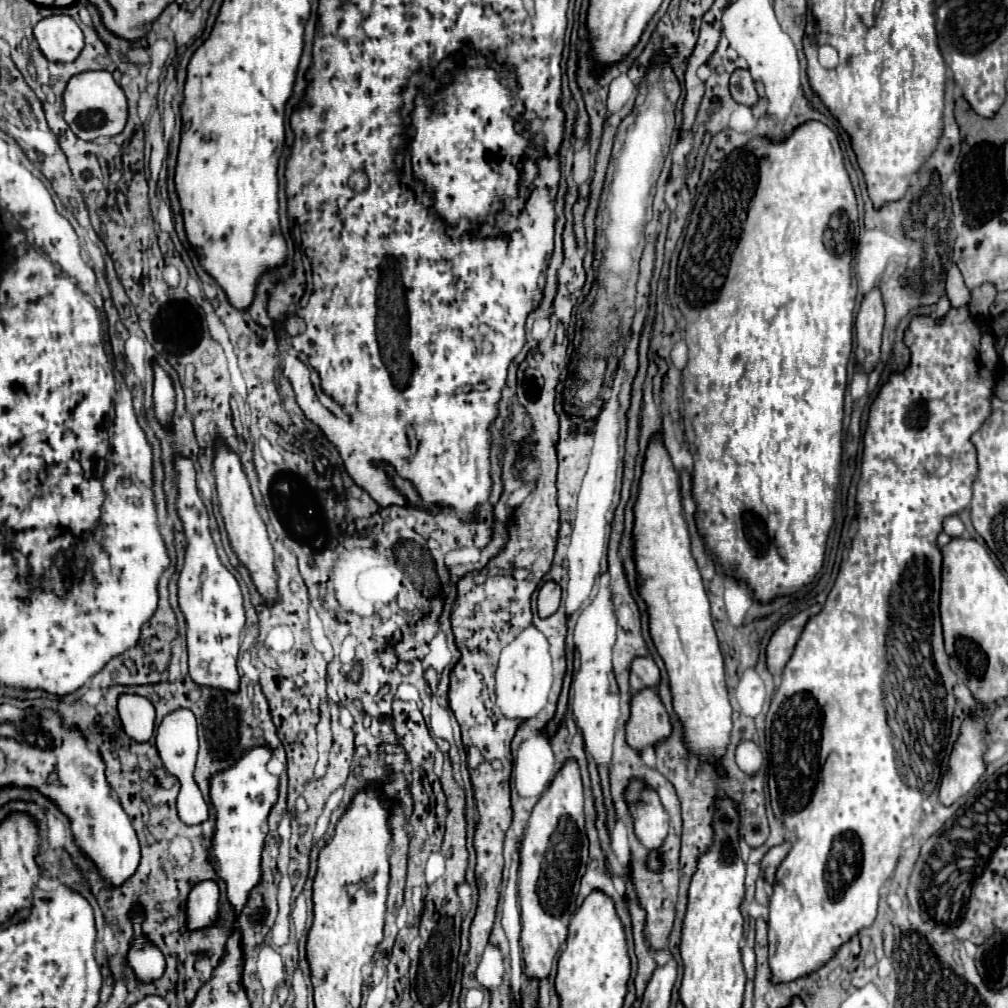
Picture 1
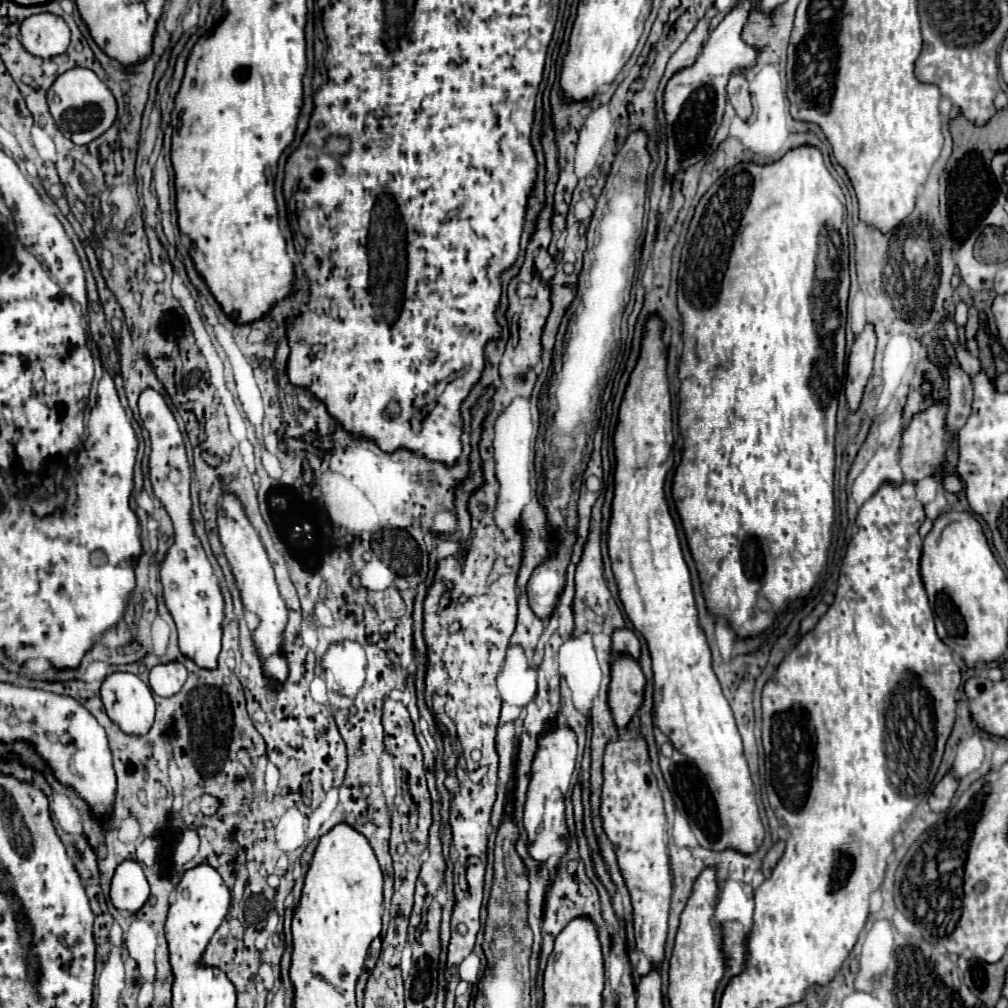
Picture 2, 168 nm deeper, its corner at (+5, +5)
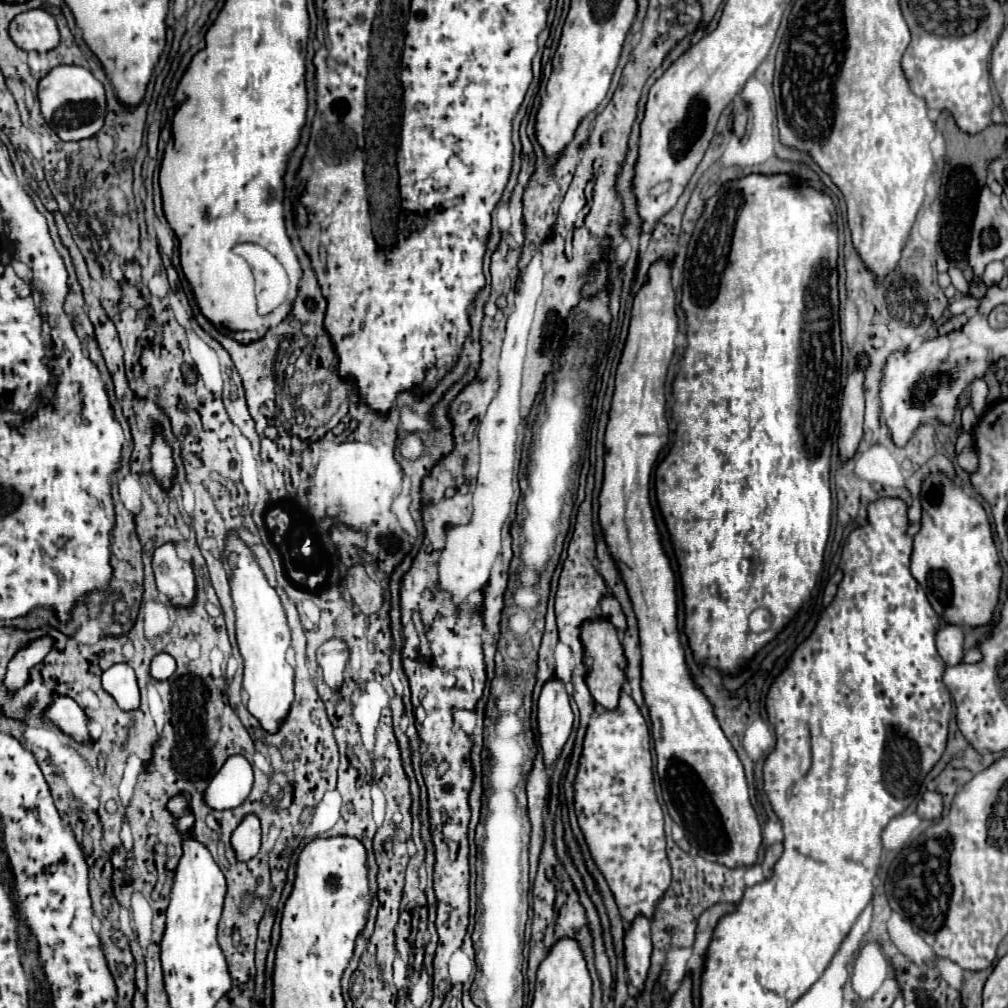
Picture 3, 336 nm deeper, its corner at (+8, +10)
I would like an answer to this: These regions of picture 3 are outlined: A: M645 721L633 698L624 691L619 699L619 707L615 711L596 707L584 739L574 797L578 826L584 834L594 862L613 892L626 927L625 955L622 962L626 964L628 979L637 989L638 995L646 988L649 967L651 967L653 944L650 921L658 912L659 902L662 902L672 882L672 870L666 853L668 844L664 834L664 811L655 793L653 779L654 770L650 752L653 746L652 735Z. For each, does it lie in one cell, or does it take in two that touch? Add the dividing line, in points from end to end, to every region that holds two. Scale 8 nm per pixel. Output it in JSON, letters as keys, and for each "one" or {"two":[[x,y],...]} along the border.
{"A":{"two":[[650,920],[643,915],[639,915],[626,927]]}}

